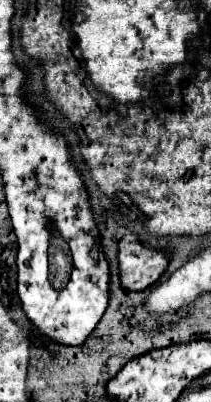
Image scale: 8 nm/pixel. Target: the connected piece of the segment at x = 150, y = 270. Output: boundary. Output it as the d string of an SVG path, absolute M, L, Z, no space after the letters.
M127 234L119 242L121 282L127 290L145 290L167 270L169 250L151 250L139 242L139 236Z

